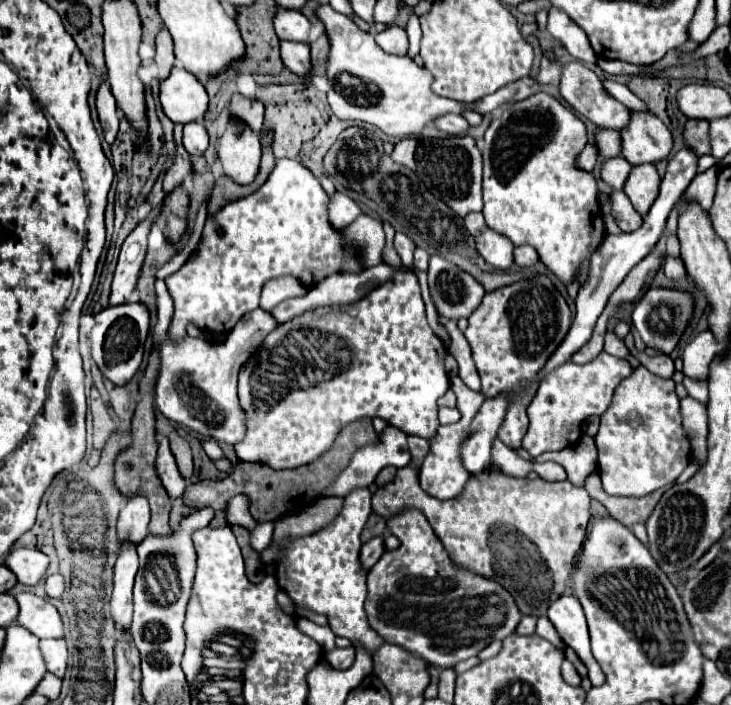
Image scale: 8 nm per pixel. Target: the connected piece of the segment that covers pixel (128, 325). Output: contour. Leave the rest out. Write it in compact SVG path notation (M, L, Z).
M143 302L107 306L99 314L95 314L95 326L91 330L91 342L93 342L91 356L99 366L99 370L117 386L127 384L139 370L147 332L149 332L149 308Z

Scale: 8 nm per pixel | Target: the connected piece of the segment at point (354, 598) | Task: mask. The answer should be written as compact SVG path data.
M353 490L345 496L345 506L341 514L335 518L329 528L305 538L297 538L285 544L277 560L277 582L279 588L285 590L291 600L317 614L325 614L329 618L329 628L335 636L345 636L355 644L361 644L367 654L375 654L379 646L383 646L383 638L369 626L367 614L363 608L367 586L365 586L365 570L359 564L359 548L361 548L361 530L371 514L371 492Z

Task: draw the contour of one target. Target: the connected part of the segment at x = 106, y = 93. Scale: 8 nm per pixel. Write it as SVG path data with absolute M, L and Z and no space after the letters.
M101 84L97 92L97 112L99 112L99 122L103 126L105 140L107 144L113 144L117 138L117 130L119 130L119 116L117 116L115 98L107 84Z

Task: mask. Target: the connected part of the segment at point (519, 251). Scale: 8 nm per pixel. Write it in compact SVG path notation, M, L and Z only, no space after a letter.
M517 246L515 248L515 264L521 266L521 268L531 268L539 262L539 256L537 252L531 248L531 246Z

